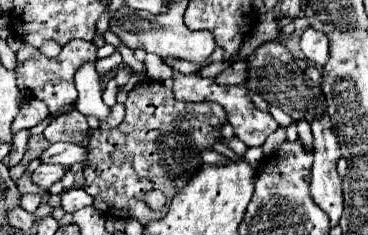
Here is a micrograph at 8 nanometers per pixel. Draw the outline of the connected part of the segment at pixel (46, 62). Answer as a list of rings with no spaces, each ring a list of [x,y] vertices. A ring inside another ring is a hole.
[[[70,40],[64,44],[62,52],[56,58],[46,58],[40,54],[38,48],[24,44],[18,52],[18,66],[16,66],[16,76],[18,76],[18,88],[26,88],[34,98],[40,98],[46,102],[50,112],[58,112],[68,104],[76,102],[76,86],[74,86],[74,74],[80,66],[88,62],[96,62],[96,46],[86,40]]]

